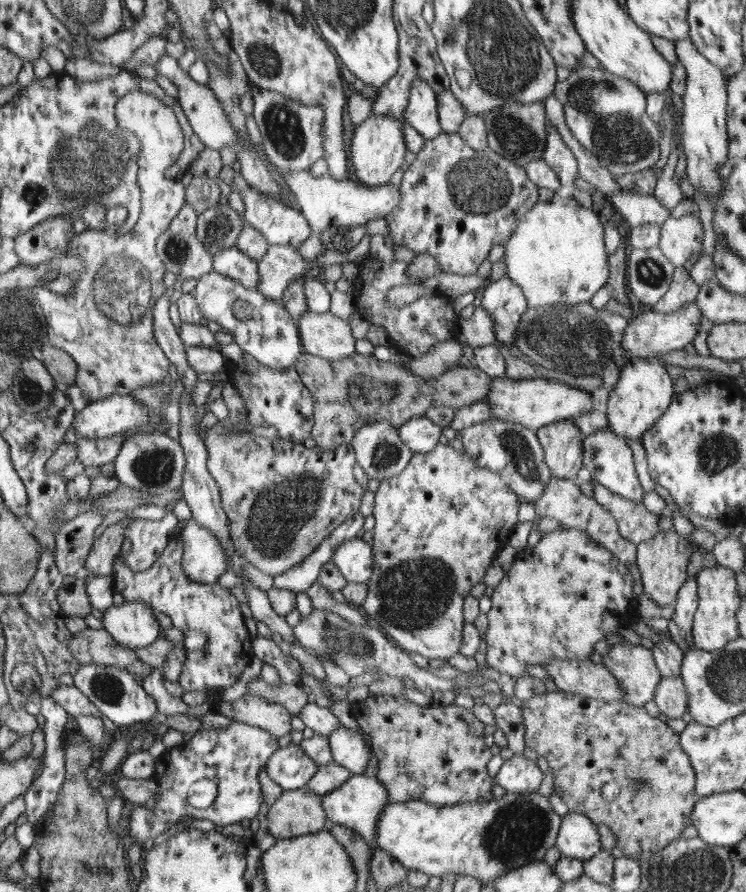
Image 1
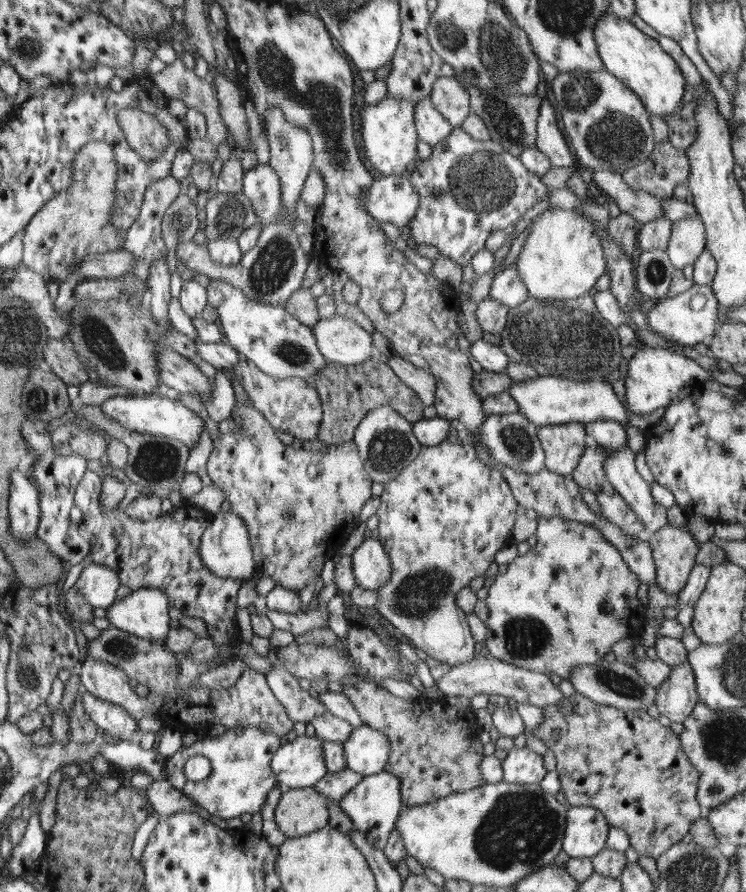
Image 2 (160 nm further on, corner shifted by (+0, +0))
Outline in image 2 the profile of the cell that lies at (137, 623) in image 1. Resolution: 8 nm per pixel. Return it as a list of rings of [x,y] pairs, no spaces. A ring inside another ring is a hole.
[[[141,586],[124,599],[117,599],[107,608],[111,624],[138,638],[164,639],[169,633],[169,600],[164,589]]]

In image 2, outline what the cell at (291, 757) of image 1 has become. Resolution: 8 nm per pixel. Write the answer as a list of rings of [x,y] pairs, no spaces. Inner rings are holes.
[[[304,735],[282,744],[273,755],[270,768],[283,790],[314,787],[328,772],[322,741],[316,735]]]

